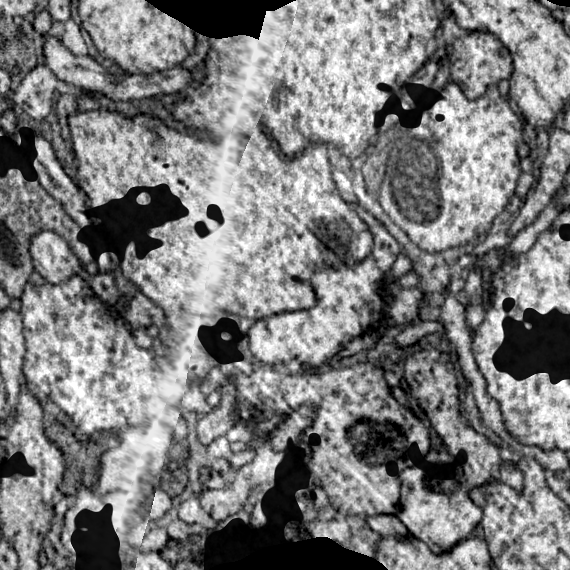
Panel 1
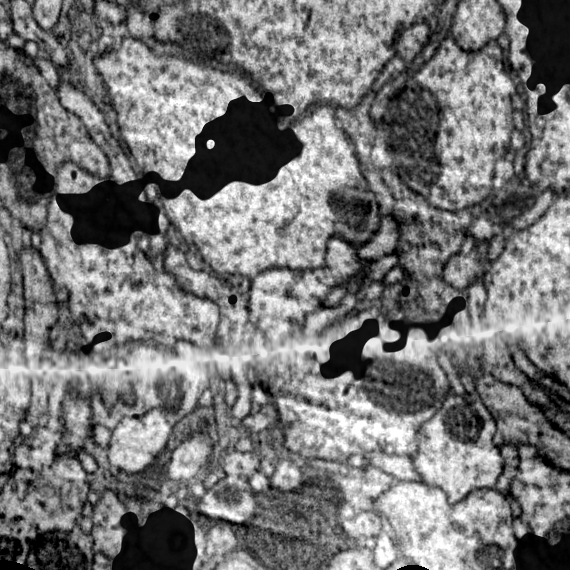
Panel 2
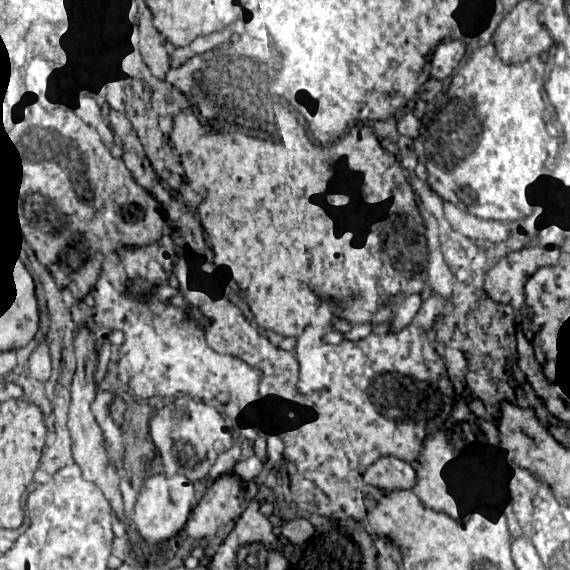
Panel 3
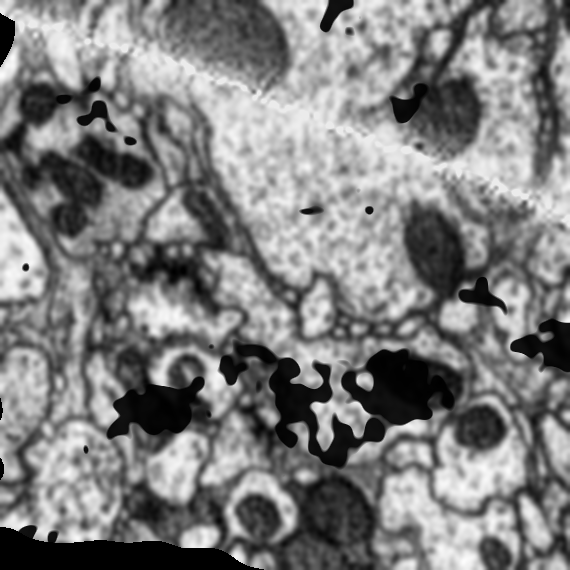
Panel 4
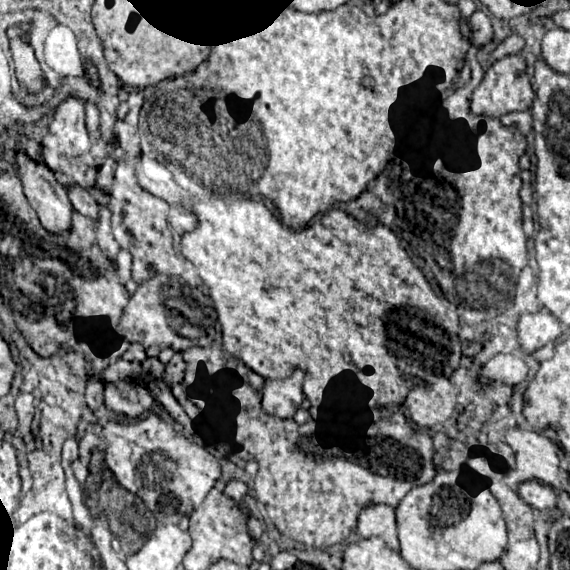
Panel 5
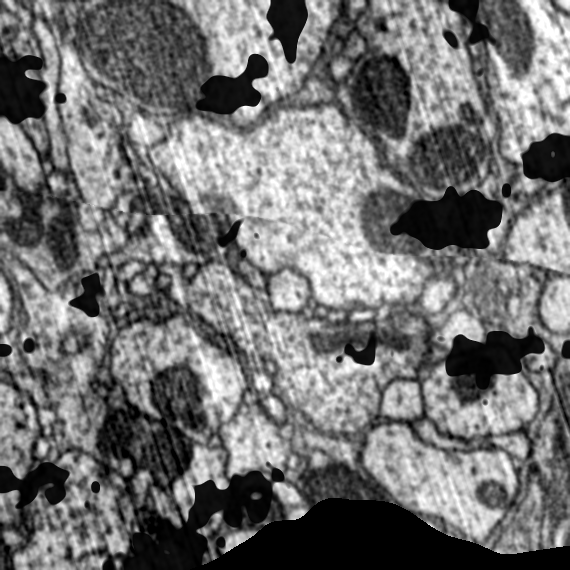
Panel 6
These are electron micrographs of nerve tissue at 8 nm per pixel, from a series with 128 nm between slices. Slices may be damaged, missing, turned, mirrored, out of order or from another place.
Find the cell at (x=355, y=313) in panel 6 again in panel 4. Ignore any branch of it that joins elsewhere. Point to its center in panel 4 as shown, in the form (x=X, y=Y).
(x=414, y=323)

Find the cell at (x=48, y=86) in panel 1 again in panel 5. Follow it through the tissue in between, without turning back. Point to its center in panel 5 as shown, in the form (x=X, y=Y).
(x=304, y=109)

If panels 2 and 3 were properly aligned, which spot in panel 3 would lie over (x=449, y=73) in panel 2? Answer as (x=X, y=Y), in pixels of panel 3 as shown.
(x=490, y=91)

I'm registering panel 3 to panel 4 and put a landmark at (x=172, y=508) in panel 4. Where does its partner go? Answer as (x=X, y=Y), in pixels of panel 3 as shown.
(x=160, y=557)

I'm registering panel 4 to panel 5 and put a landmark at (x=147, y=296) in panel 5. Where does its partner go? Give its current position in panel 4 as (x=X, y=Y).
(x=178, y=206)

